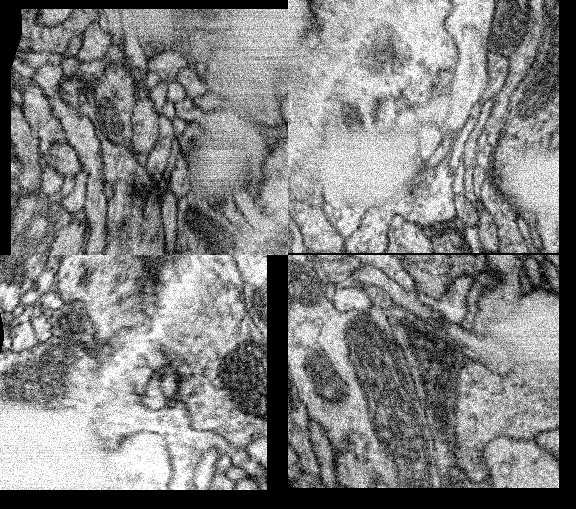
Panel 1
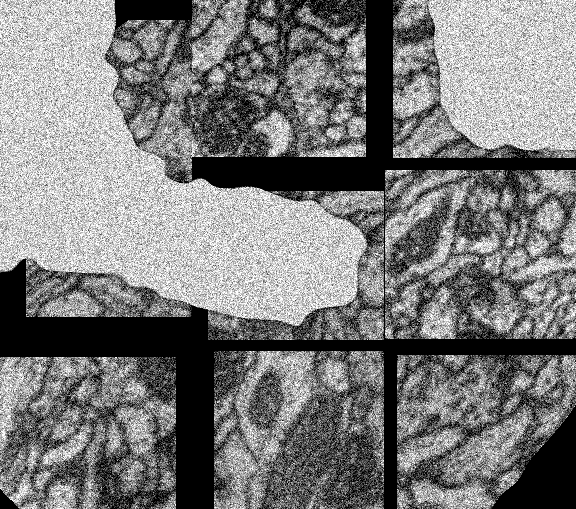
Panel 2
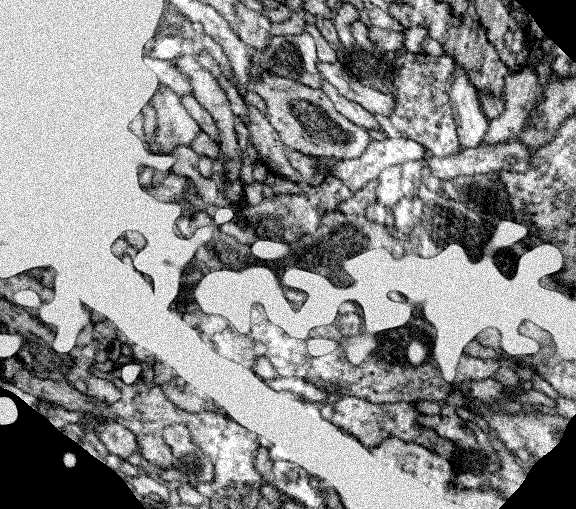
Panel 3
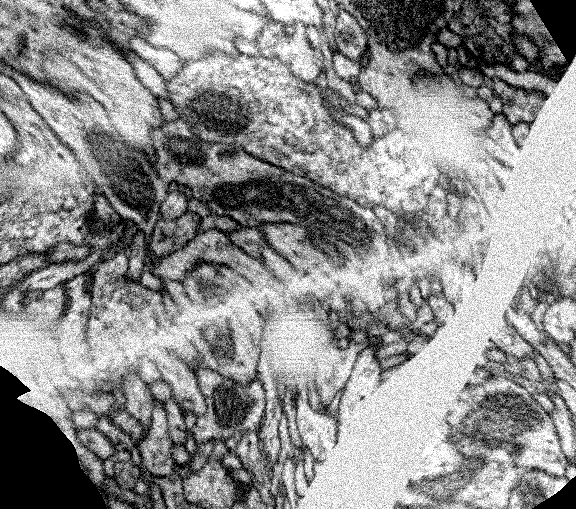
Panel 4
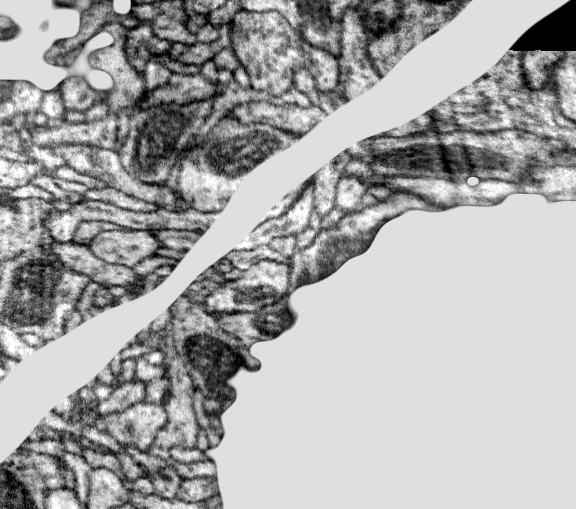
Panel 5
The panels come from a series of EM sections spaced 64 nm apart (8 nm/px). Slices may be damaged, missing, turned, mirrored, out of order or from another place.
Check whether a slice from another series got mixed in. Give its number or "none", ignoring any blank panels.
none

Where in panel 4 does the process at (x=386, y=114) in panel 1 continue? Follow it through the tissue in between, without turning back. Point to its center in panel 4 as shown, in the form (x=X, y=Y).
(x=248, y=450)

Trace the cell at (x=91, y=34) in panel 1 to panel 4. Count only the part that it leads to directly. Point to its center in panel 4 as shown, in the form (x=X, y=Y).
(x=562, y=317)

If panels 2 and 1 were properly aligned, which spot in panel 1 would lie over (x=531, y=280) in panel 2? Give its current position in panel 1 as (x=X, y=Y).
(x=444, y=157)

